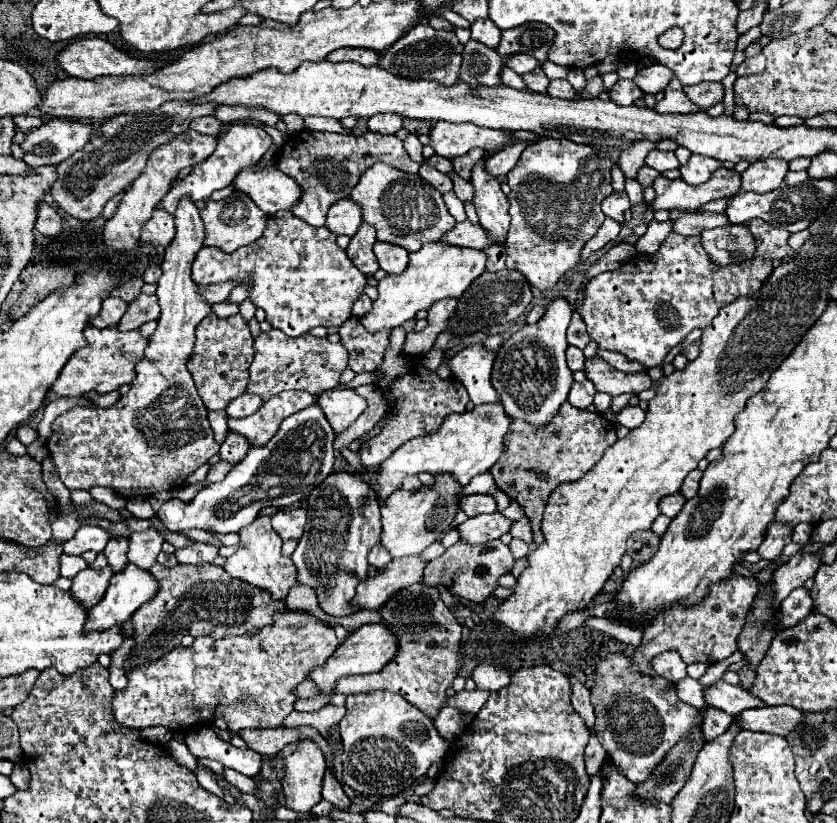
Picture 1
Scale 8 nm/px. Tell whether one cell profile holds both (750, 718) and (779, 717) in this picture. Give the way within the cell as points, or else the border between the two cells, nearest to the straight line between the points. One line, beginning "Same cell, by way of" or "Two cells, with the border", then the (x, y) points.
Same cell, by way of (766, 713)

